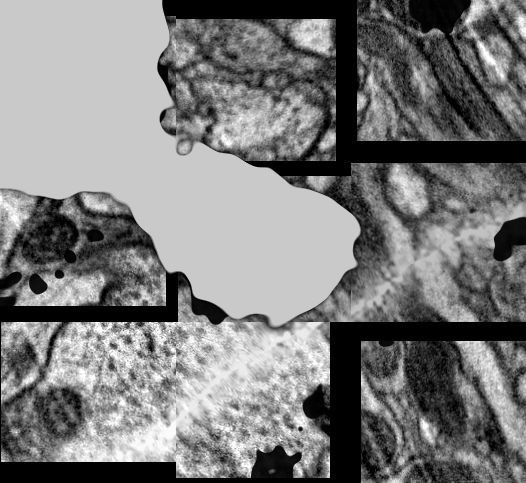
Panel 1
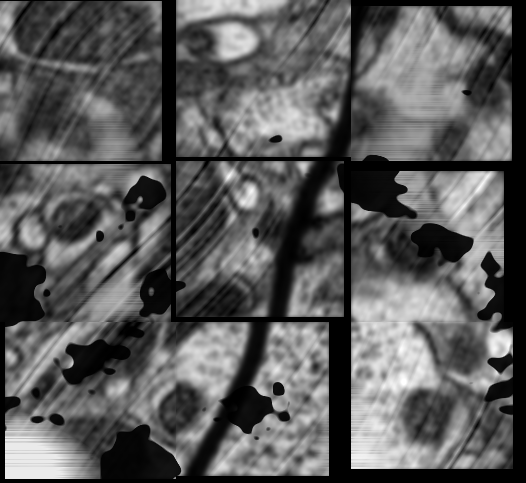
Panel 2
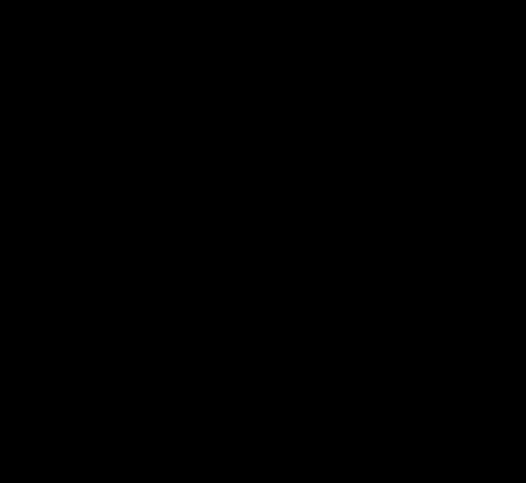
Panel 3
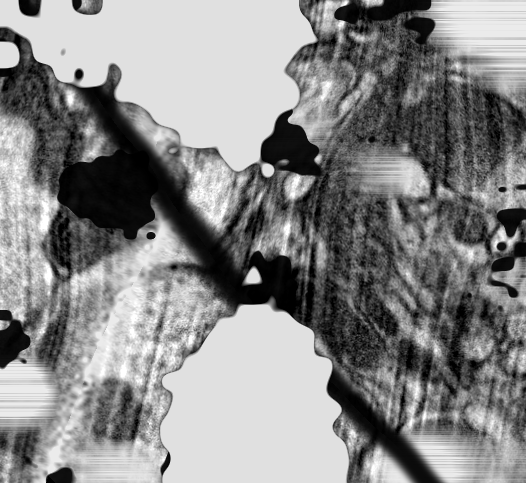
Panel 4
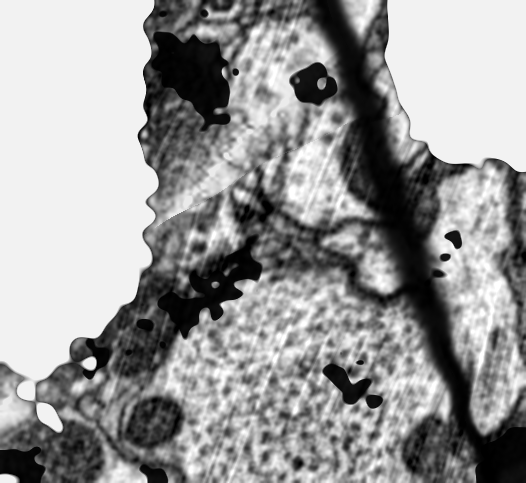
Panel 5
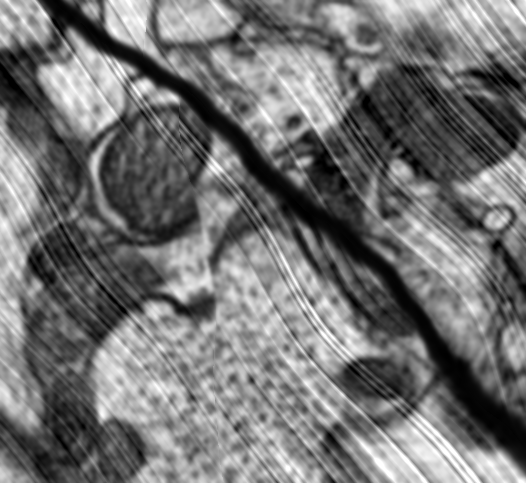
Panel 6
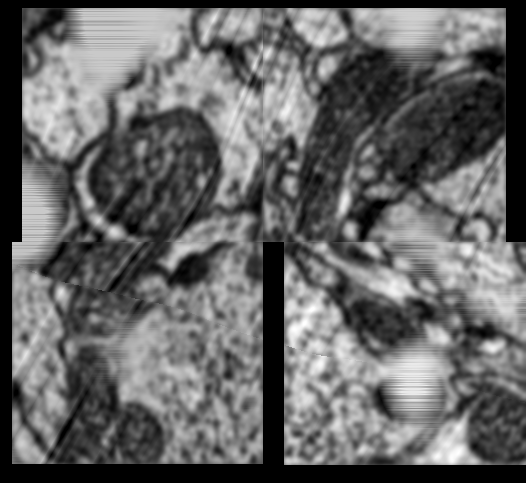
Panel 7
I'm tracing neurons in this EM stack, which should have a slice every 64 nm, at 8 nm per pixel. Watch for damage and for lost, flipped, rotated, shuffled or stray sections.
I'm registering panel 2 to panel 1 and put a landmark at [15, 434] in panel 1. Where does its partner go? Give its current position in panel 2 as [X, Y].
[477, 434]

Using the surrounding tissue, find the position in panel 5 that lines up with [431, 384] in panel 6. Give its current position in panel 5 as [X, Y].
[102, 430]

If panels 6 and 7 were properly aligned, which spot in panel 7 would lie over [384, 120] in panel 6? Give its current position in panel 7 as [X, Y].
[350, 120]

